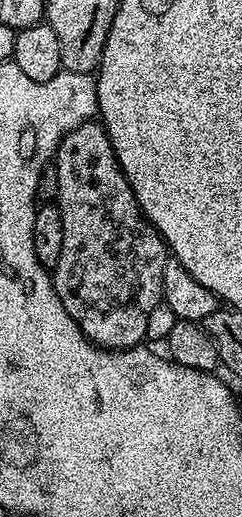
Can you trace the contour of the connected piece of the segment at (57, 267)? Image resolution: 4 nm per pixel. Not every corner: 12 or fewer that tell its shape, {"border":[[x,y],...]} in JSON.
{"border":[[106,128],[52,164],[56,295],[99,349],[146,341],[166,240]]}

